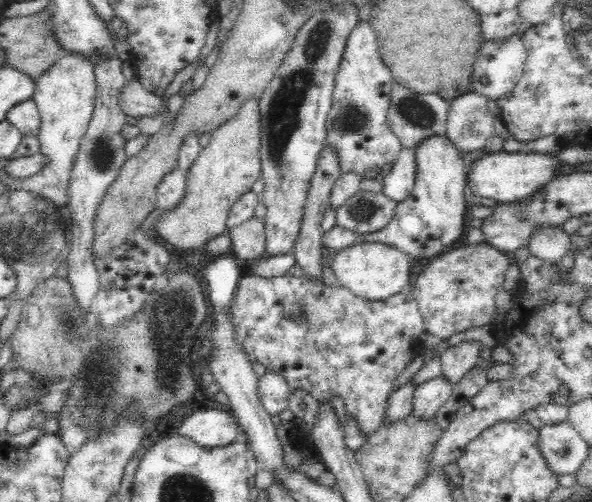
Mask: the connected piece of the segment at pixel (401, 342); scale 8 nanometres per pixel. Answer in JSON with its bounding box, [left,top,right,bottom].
[230,274,425,434]

